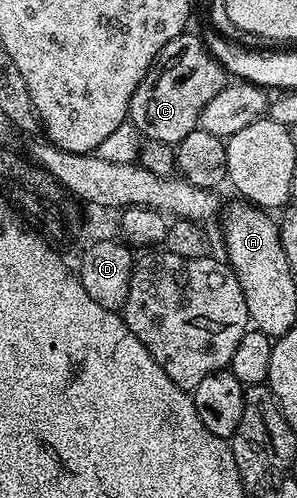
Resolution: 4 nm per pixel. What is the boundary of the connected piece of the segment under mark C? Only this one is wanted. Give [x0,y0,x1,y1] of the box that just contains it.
[128,33,230,145]

